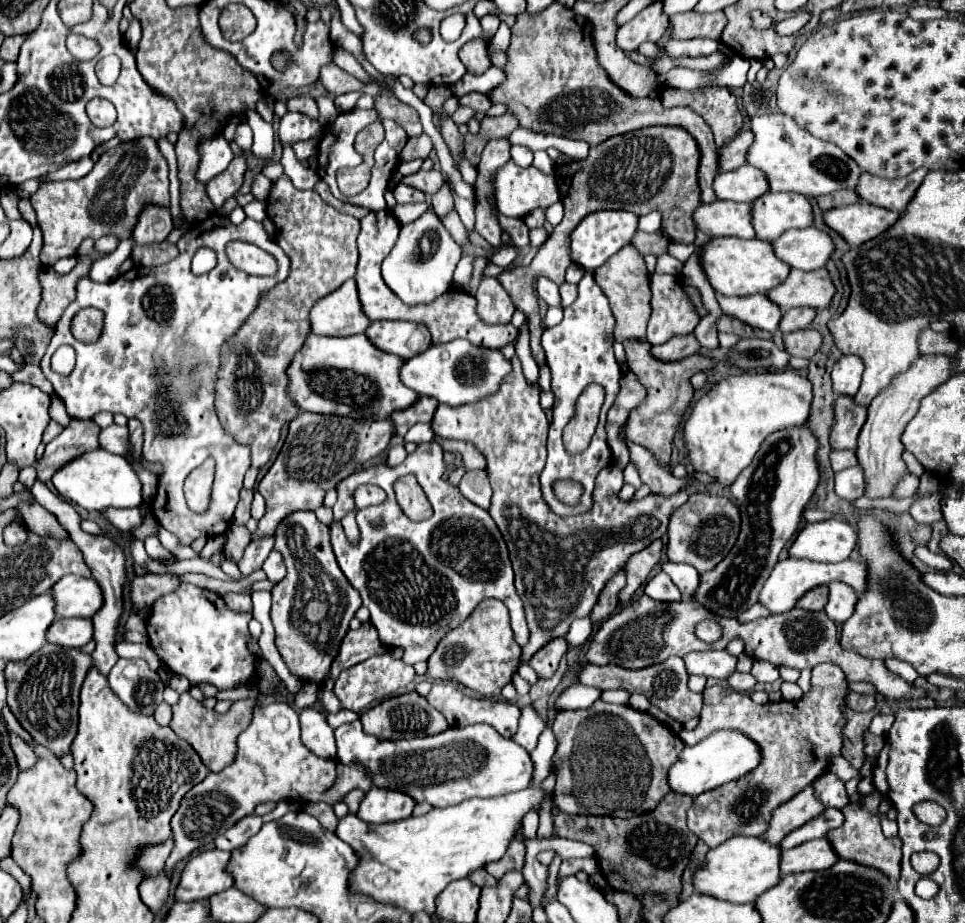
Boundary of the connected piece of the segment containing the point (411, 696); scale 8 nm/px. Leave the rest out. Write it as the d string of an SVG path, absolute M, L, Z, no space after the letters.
M409 691L397 697L391 697L387 701L381 701L379 705L367 709L361 715L363 731L367 735L375 735L379 739L405 739L405 737L425 737L425 735L437 735L445 729L449 729L449 723L445 717L427 703L425 697L421 697L417 691Z

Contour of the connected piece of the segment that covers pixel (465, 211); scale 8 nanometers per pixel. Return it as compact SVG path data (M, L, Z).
M450 179L446 180L454 197L455 210L467 230L475 229L475 202L458 196Z

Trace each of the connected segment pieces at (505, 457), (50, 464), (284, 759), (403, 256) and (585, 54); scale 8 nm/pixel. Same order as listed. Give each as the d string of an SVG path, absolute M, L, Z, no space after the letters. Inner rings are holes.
M517 357L511 359L511 367L511 375L503 379L505 383L499 385L495 395L463 407L439 405L431 429L439 437L475 443L487 459L487 473L493 487L489 515L509 547L515 587L525 605L531 639L523 647L521 661L529 661L547 641L565 635L573 619L591 613L603 585L633 553L665 535L671 511L687 501L687 493L679 491L669 497L649 493L641 501L619 501L621 469L609 465L595 479L595 505L591 513L579 517L555 515L539 489L550 423L540 405L540 390L527 383Z
M71 419L69 425L63 429L63 433L57 435L51 443L47 443L43 457L35 461L37 479L45 483L67 461L75 459L85 451L97 449L99 447L97 435L99 435L99 427L93 421Z
M273 701L265 707L255 707L253 711L253 721L251 725L239 735L239 753L237 759L233 761L233 765L225 767L219 773L209 773L201 783L197 783L191 791L187 791L187 795L183 797L177 813L171 819L171 831L173 831L173 851L167 857L167 871L171 873L175 863L181 861L183 857L187 857L191 851L203 847L203 845L211 845L213 839L221 833L225 833L233 823L237 823L243 815L253 813L253 809L259 803L267 803L267 801L325 801L329 805L337 803L343 799L343 795L351 789L363 789L367 791L371 787L369 779L365 779L365 773L359 765L343 765L335 759L319 759L315 757L311 751L307 751L307 747L303 747L301 739L299 739L299 715L297 711L285 703L285 701Z
M429 209L413 223L401 225L399 239L391 253L385 257L381 271L387 287L409 305L433 303L439 295L447 293L453 283L453 271L461 259L461 247L453 241L441 219Z
M551 3L551 7L543 9L537 15L521 13L517 15L517 23L511 27L511 45L507 51L507 65L505 65L507 81L493 89L489 93L493 103L507 103L509 111L513 111L521 123L521 127L529 127L541 133L553 133L569 139L581 139L587 141L591 147L597 143L607 141L609 137L623 135L635 129L643 127L655 127L655 125L671 125L671 127L681 127L689 131L689 135L697 141L701 159L699 159L699 189L701 189L701 201L711 203L715 201L713 193L713 179L719 173L717 171L717 145L713 141L711 129L703 121L701 115L691 111L689 107L673 107L667 109L661 105L659 99L653 97L639 97L635 99L633 95L627 95L627 91L619 91L611 79L603 73L603 67L599 67L597 55L595 55L595 45L591 39L591 23L583 19L581 15L573 13L573 9L567 9L559 3Z

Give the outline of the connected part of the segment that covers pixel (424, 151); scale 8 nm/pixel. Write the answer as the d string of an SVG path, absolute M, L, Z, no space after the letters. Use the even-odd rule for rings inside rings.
M425 133L420 136L420 140L418 140L418 137L411 137L401 152L400 160L402 162L416 158L425 160L429 157L432 149L433 143Z

